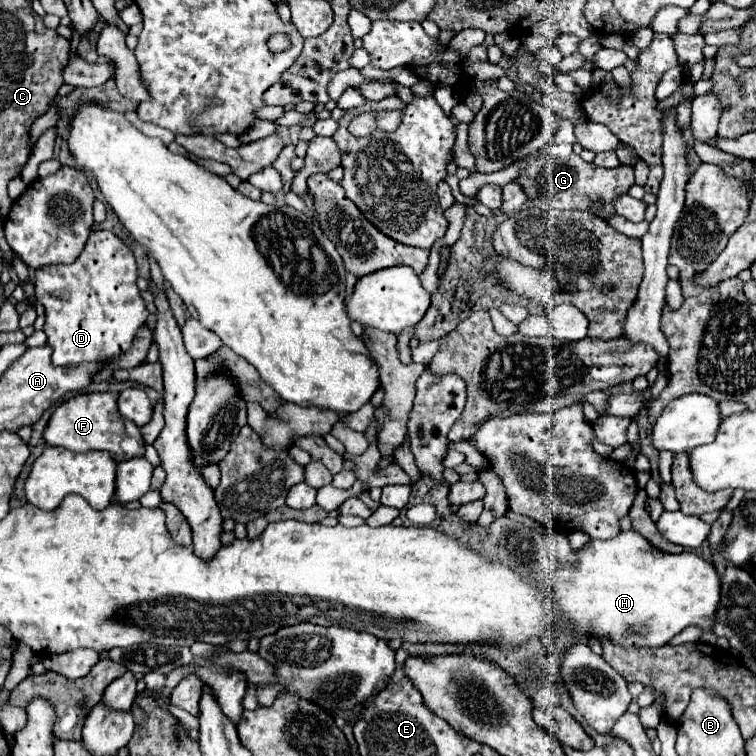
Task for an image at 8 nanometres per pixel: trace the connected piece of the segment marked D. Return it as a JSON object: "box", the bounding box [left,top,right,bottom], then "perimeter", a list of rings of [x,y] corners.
{"box":[36,227,150,365],"perimeter":[[[102,227],[90,231],[74,263],[36,269],[36,299],[46,309],[44,333],[48,337],[48,347],[52,347],[52,365],[106,365],[126,353],[150,315],[136,281],[138,267],[134,253],[120,237]]]}

